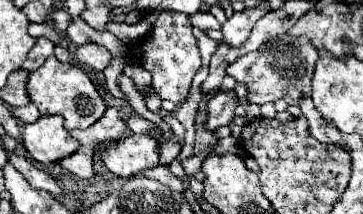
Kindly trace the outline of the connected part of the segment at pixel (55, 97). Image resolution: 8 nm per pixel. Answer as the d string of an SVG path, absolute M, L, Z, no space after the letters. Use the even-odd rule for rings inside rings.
M50 56L44 62L44 66L30 72L28 82L26 82L26 90L28 90L30 102L36 104L40 114L60 114L64 118L66 130L88 128L94 122L98 122L98 118L106 112L106 104L100 98L94 84L90 82L88 74L84 70L80 70L78 66L58 62L56 56Z

